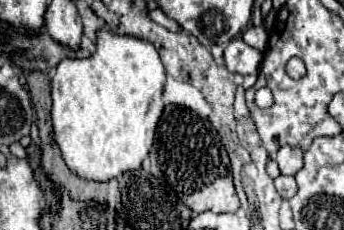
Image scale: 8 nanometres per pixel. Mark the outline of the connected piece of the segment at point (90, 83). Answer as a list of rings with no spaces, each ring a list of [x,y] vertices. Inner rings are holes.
[[[97,30],[95,52],[89,58],[63,58],[51,80],[53,128],[65,164],[81,178],[107,182],[125,170],[137,170],[149,154],[157,122],[163,114],[165,68],[155,46],[137,36],[121,36],[109,30]]]

